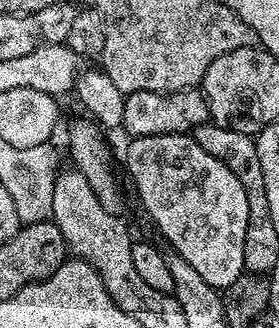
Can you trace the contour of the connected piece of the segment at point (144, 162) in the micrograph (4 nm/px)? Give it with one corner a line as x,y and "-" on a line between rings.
184,133
135,137
130,143
131,145
126,149
126,169
130,172
131,179
134,180
134,189
138,192
138,197
142,200
147,215
154,220
155,227
162,232
163,239
170,244
169,248
180,254
200,274
200,279
204,279
204,283
208,283
213,289
221,291
232,283
236,283
238,276
246,269
244,263
244,235
248,232
248,199
244,196
244,187
240,187
240,179
236,179
236,175
232,175
232,171
228,171
228,167
224,167
224,163
220,163
220,159
212,159
212,155
208,155
208,151
204,151
204,147
200,147
200,143
196,143
193,136

